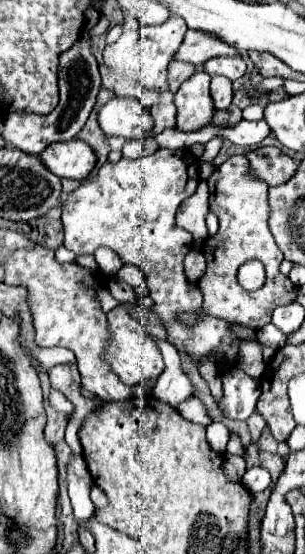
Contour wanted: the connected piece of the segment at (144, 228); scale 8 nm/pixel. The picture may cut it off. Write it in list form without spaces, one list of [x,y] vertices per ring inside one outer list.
[[[159,148],[145,158],[119,162],[107,162],[99,168],[97,176],[75,188],[63,202],[61,220],[65,240],[63,244],[75,254],[93,254],[99,246],[107,246],[119,254],[125,264],[133,264],[143,270],[149,286],[149,296],[155,306],[153,312],[163,320],[167,328],[167,340],[185,350],[191,360],[205,358],[211,350],[217,350],[216,367],[226,372],[236,360],[239,344],[231,331],[231,323],[203,316],[195,326],[179,322],[181,314],[199,314],[203,296],[199,288],[191,288],[185,272],[183,258],[189,252],[191,234],[175,224],[175,212],[179,204],[195,194],[199,184],[199,158],[189,150]]]

